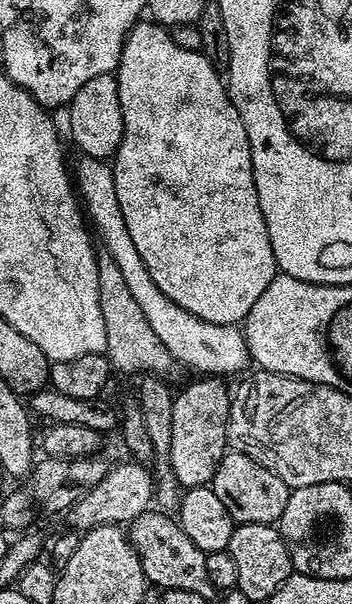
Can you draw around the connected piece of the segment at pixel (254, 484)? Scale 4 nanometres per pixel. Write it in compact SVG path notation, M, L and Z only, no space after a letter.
M225 451L222 462L218 462L218 470L214 474L211 485L214 494L222 501L222 506L230 510L230 518L236 524L271 524L275 525L286 510L290 489L278 474L266 470L254 458L241 452Z

